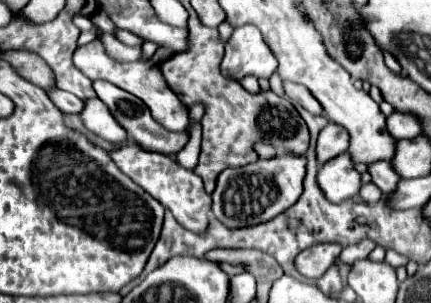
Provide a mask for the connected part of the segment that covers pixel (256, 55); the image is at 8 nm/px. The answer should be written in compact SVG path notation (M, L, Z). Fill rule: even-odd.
M250 23L234 29L230 41L226 41L222 73L240 81L246 75L270 77L274 71L276 57L264 43L260 29Z

